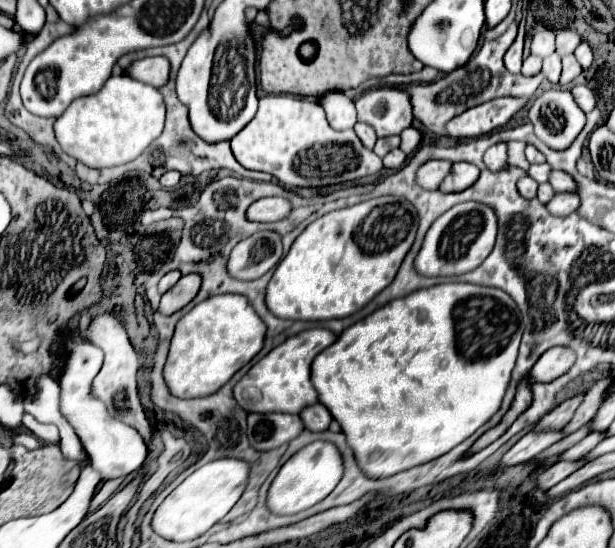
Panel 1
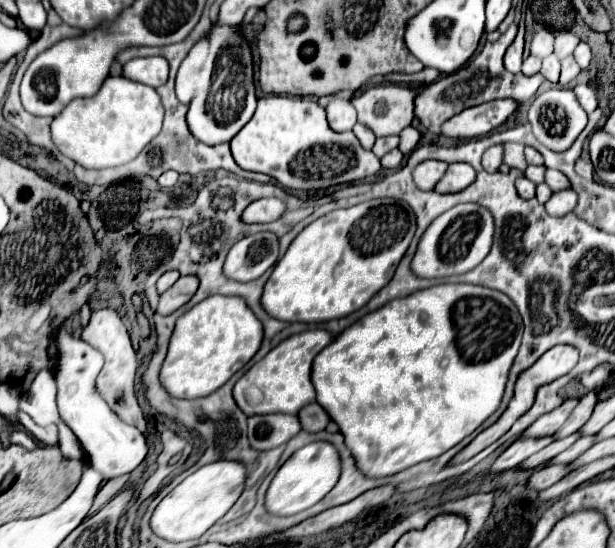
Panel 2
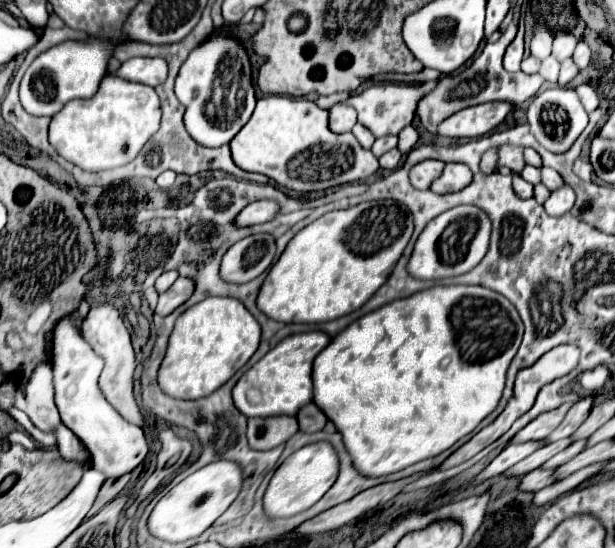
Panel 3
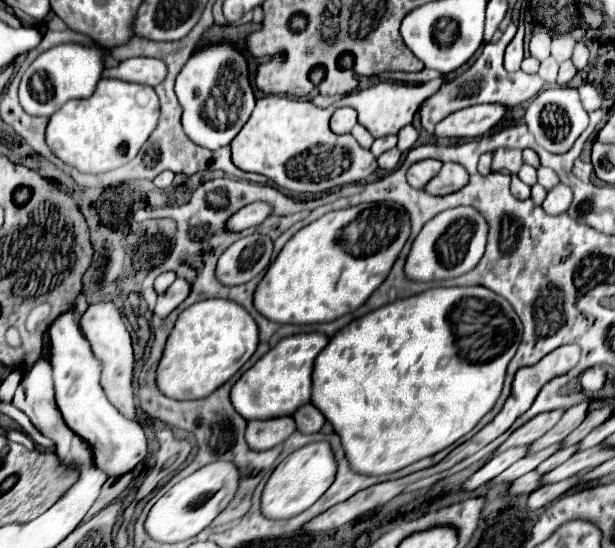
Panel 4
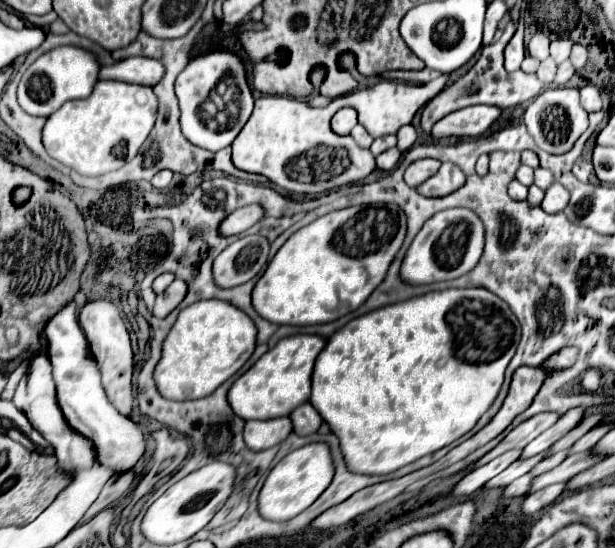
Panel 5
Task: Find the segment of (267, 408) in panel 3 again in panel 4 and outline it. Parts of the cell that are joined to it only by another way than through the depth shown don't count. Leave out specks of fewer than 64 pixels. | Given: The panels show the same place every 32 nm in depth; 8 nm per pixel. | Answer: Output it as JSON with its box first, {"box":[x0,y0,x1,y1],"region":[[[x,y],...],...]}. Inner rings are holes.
{"box":[232,332,328,420],"region":[[[322,332],[310,334],[294,334],[282,338],[268,354],[264,354],[248,372],[232,388],[232,404],[240,416],[246,420],[250,418],[268,418],[268,416],[284,416],[284,410],[300,408],[302,404],[310,402],[312,394],[312,364],[320,350],[328,344],[328,336]]]}

